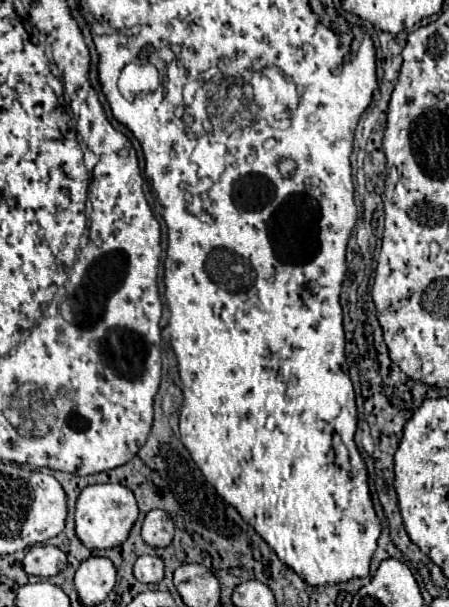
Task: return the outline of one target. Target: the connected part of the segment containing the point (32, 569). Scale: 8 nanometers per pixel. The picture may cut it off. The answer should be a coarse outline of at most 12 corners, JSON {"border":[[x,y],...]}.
{"border":[[33,545],[23,559],[29,575],[53,577],[67,567],[61,549]]}

